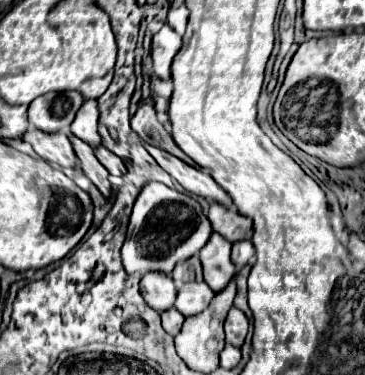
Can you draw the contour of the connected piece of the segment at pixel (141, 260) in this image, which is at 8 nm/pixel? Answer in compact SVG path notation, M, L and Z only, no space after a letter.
M149 182L133 206L127 238L121 248L123 268L127 274L143 276L147 272L163 272L169 276L177 262L189 260L209 242L211 232L211 224L193 196L181 194L161 182Z

